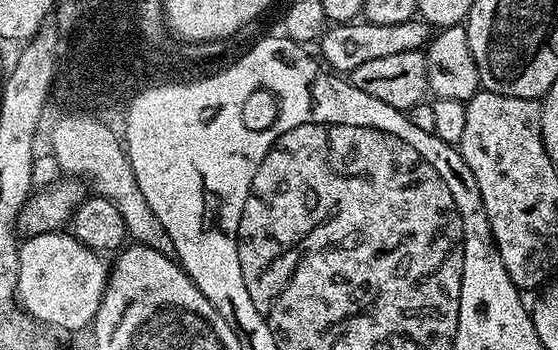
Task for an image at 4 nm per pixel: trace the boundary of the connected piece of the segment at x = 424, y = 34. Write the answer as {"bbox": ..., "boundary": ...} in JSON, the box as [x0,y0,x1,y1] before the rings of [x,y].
{"bbox":[320,18,431,74],"boundary":[[[421,18],[400,22],[396,26],[376,26],[365,22],[336,24],[327,27],[322,33],[320,47],[322,47],[323,57],[321,56],[321,59],[327,69],[338,74],[349,74],[363,62],[373,62],[376,58],[384,58],[391,54],[404,54],[404,50],[417,52],[425,49],[431,39],[431,25]]]}

